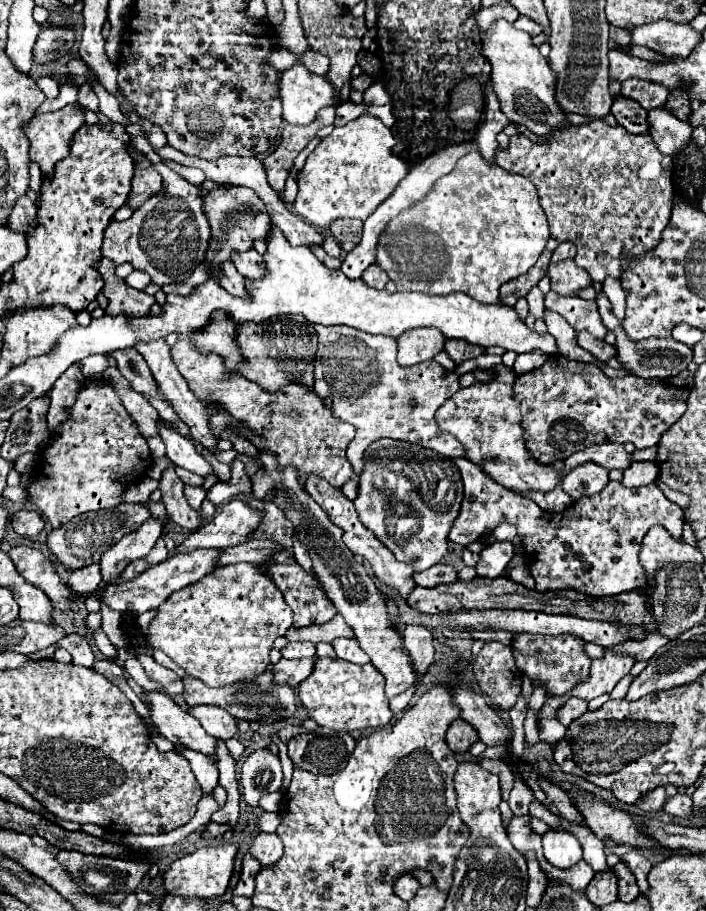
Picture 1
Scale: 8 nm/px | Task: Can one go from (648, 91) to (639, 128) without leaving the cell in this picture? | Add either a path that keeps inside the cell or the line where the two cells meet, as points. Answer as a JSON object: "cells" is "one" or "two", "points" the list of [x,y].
{"cells":"two","points":[[621,95],[624,95],[626,98],[638,102],[638,104],[642,108],[644,108],[644,110],[648,111]]}

